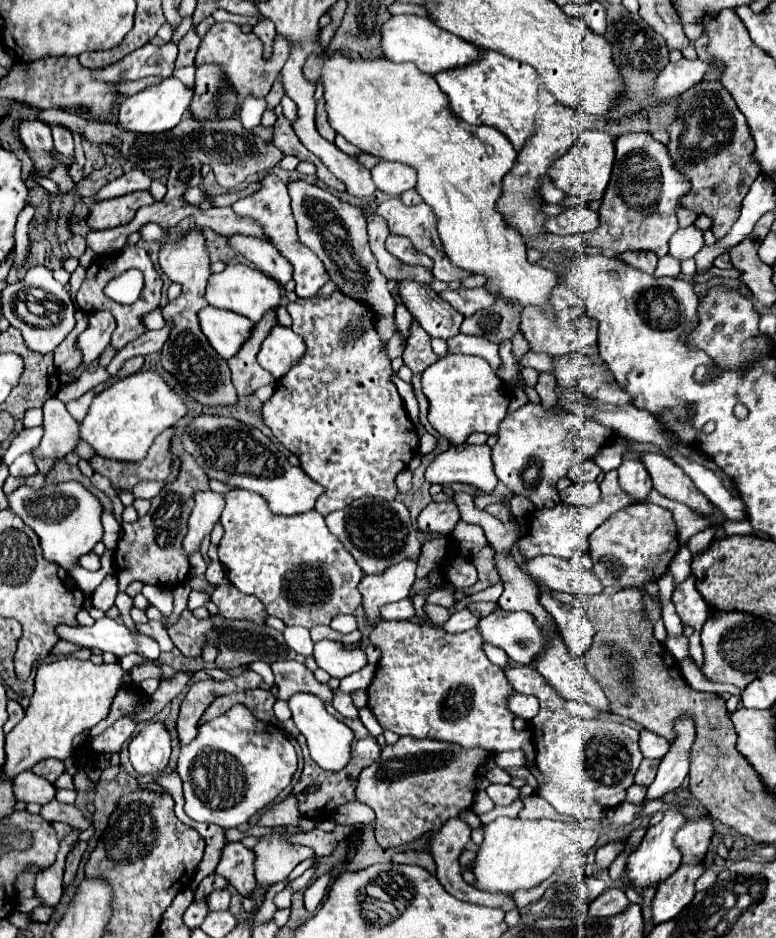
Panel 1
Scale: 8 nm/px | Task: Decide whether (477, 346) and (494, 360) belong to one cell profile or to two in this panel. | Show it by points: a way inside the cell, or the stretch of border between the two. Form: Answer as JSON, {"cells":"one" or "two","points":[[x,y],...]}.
{"cells":"one","points":[[487,351]]}

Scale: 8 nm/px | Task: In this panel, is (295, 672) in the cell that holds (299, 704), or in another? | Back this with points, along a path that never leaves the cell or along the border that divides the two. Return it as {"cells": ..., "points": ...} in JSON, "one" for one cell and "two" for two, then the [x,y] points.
{"cells":"two","points":[[287,700],[292,695],[304,692],[312,695],[317,695],[326,703]]}

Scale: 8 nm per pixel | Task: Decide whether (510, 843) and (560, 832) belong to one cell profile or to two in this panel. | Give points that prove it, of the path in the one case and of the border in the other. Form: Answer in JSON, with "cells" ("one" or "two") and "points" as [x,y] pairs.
{"cells":"one","points":[[535,840]]}

